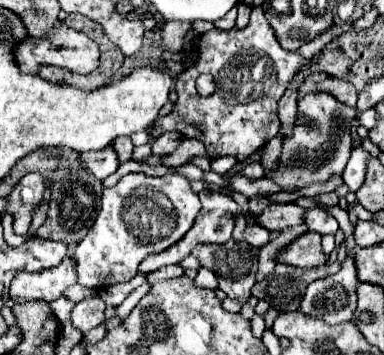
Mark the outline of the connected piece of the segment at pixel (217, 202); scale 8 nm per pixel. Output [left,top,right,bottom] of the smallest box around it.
[138,184,240,274]

